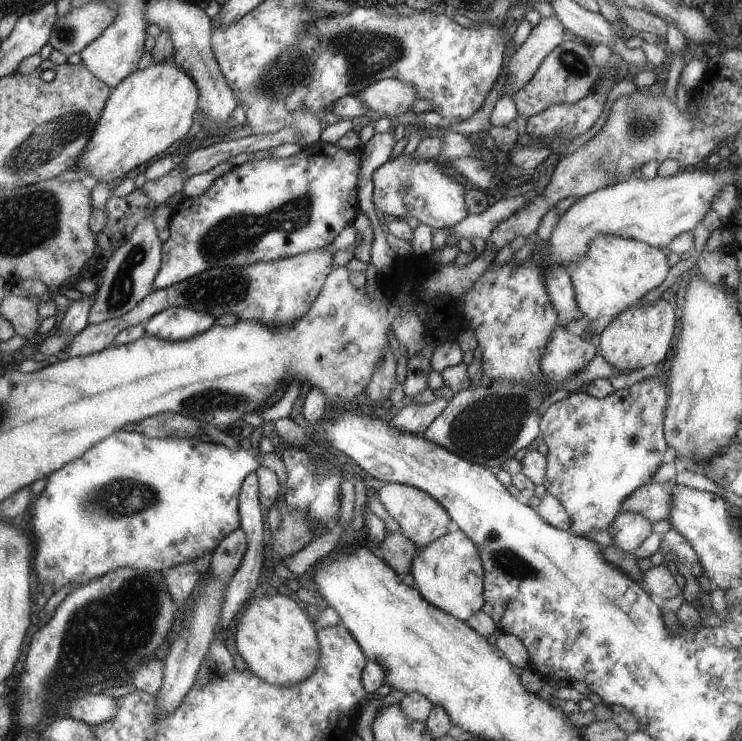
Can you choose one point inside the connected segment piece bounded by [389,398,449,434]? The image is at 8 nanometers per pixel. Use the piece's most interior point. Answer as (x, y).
(412, 419)

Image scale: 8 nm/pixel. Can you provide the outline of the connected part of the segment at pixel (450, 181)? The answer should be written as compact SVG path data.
M401 153L389 159L373 172L373 203L378 210L385 212L388 218L407 220L417 218L420 223L430 225L434 233L445 227L451 229L469 215L464 206L464 186L446 174L446 162L440 156L427 158L415 153Z

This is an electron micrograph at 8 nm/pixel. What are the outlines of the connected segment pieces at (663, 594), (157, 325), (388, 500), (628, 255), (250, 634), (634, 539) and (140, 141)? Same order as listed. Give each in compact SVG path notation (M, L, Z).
M667 564L655 566L643 572L643 583L641 587L656 601L674 598L681 590L674 579L674 571Z
M170 307L155 314L144 324L146 335L171 341L183 341L210 330L215 317L208 312L188 307Z
M389 483L378 491L380 502L384 504L390 516L399 524L399 531L417 547L425 547L448 531L451 518L446 509L428 493L410 485Z
M596 235L591 247L580 260L567 268L576 300L583 316L591 320L600 316L619 315L622 311L636 305L642 296L658 288L668 276L668 260L662 250L652 245L614 235Z
M268 590L263 591L263 594L257 592L247 604L247 609L238 616L231 634L236 642L238 654L246 662L248 670L268 684L289 687L310 678L319 667L322 649L319 645L318 632L314 630L314 624L306 616L304 608L300 608L294 600L286 598L285 595L271 593Z
M620 511L608 525L607 530L615 547L634 553L652 534L652 524L641 514Z
M173 60L152 62L152 66L143 70L136 68L112 89L91 136L90 146L74 170L86 170L90 176L107 184L116 178L126 177L130 170L150 162L176 140L186 138L186 132L194 126L196 108L198 87Z

